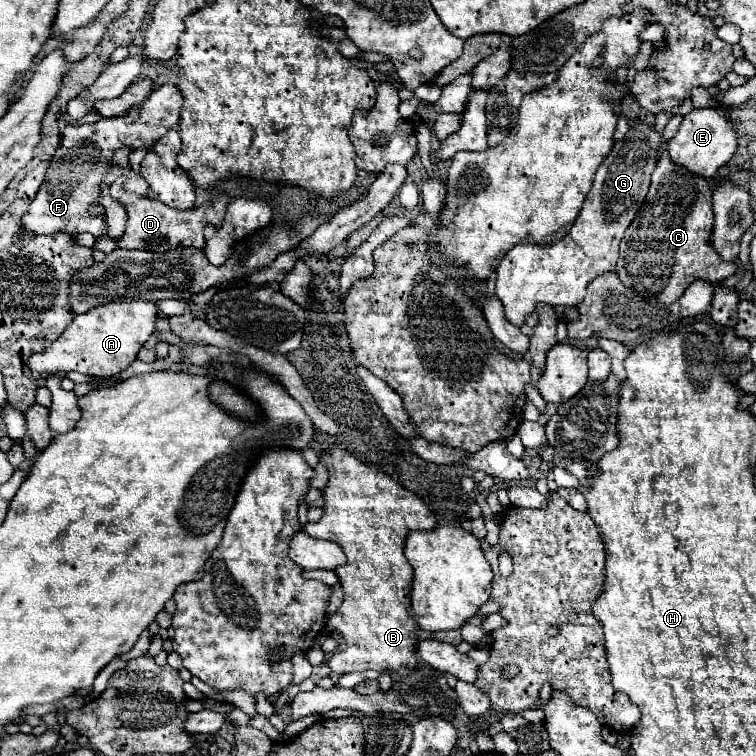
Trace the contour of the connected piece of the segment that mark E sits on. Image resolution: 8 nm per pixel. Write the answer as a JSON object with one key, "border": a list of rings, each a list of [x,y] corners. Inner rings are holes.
{"border":[[[695,108],[685,118],[677,134],[669,140],[667,152],[673,162],[689,168],[691,172],[713,178],[721,166],[725,166],[737,150],[737,132],[733,122],[725,116],[725,110],[719,108]]]}

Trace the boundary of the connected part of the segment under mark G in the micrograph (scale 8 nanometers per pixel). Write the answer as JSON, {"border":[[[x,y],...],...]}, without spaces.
{"border":[[[637,122],[631,126],[599,166],[593,188],[573,228],[557,242],[519,242],[505,254],[497,268],[495,294],[501,298],[509,322],[521,326],[539,302],[549,306],[577,306],[585,298],[585,288],[593,278],[603,272],[615,272],[619,242],[647,196],[661,144],[663,134],[653,124]]]}

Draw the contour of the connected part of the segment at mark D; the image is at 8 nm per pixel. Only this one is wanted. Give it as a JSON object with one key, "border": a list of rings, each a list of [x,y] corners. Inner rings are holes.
{"border":[[[120,175],[110,186],[109,194],[119,200],[121,204],[125,204],[127,208],[127,228],[123,238],[119,240],[121,248],[137,248],[137,250],[155,250],[155,252],[165,252],[169,248],[177,248],[177,246],[197,246],[203,248],[205,246],[205,234],[203,228],[207,224],[219,226],[223,222],[225,216],[225,208],[229,202],[229,194],[227,192],[215,192],[211,196],[211,202],[207,202],[205,206],[195,206],[189,212],[179,212],[173,208],[163,206],[163,202],[147,198],[147,196],[135,196],[125,192],[122,186],[127,181],[126,175]]]}

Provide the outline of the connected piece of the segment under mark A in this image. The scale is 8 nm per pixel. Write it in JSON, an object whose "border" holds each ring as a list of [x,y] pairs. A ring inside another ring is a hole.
{"border":[[[135,300],[135,302],[109,302],[97,308],[91,308],[85,314],[77,314],[73,322],[67,326],[67,330],[47,348],[45,352],[35,353],[29,358],[27,365],[32,371],[40,374],[58,375],[61,372],[83,372],[95,378],[111,378],[123,372],[131,366],[131,362],[137,358],[137,352],[147,342],[147,338],[155,330],[157,320],[157,302],[151,300]]]}

